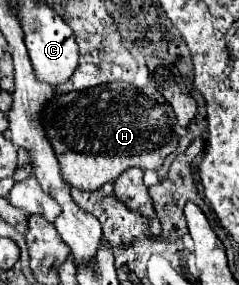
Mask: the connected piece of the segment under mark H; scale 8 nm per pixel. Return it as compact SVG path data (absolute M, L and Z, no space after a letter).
M123 81L91 87L85 91L71 91L63 95L55 95L45 103L45 109L41 113L41 123L45 129L45 135L49 143L53 145L53 151L57 155L63 181L71 187L95 191L103 183L109 183L117 179L123 171L129 167L139 169L159 169L163 159L177 149L179 137L175 133L175 113L171 105L161 97L161 93L153 87L133 87Z

